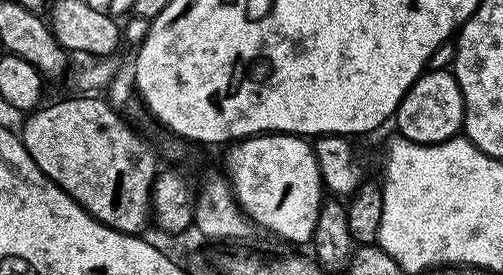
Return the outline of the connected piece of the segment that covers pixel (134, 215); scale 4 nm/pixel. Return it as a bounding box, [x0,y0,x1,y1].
[18,96,158,234]

